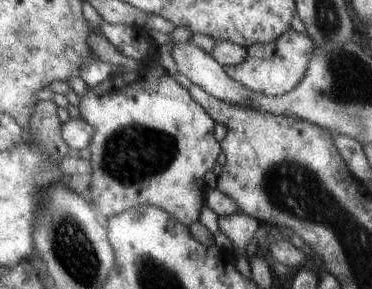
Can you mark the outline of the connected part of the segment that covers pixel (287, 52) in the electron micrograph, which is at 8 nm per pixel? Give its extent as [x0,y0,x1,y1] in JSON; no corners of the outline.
[223,27,313,97]

